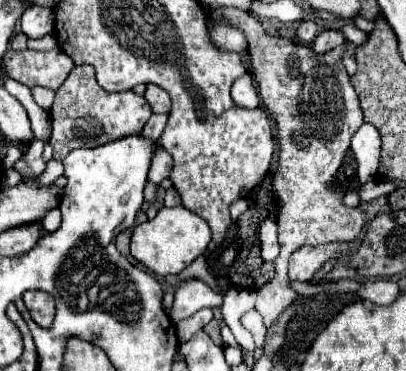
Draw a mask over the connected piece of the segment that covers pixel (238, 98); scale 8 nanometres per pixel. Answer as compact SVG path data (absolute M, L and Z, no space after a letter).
M243 74L241 78L237 78L233 82L233 86L231 86L231 98L239 106L247 106L247 108L259 106L259 96L257 96L257 90L255 90L253 80L251 80L249 74Z

